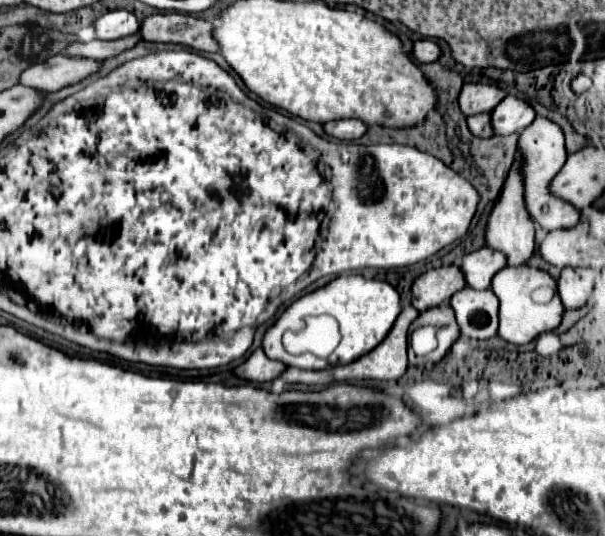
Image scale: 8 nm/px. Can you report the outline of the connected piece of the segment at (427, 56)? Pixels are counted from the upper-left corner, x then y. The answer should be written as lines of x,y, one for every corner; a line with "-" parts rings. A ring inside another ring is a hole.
421,39
421,41
415,41
413,43
413,59
417,63
433,63
437,61
439,57
439,47
433,43
433,41
427,41
427,39

